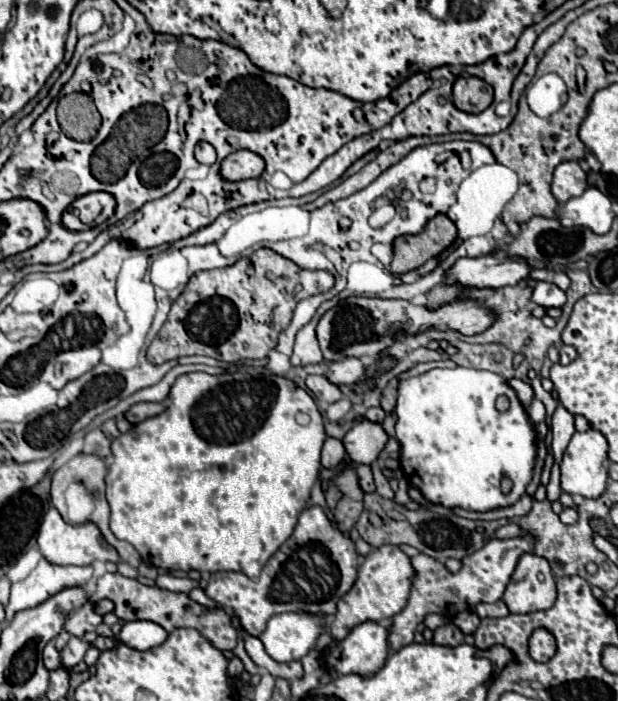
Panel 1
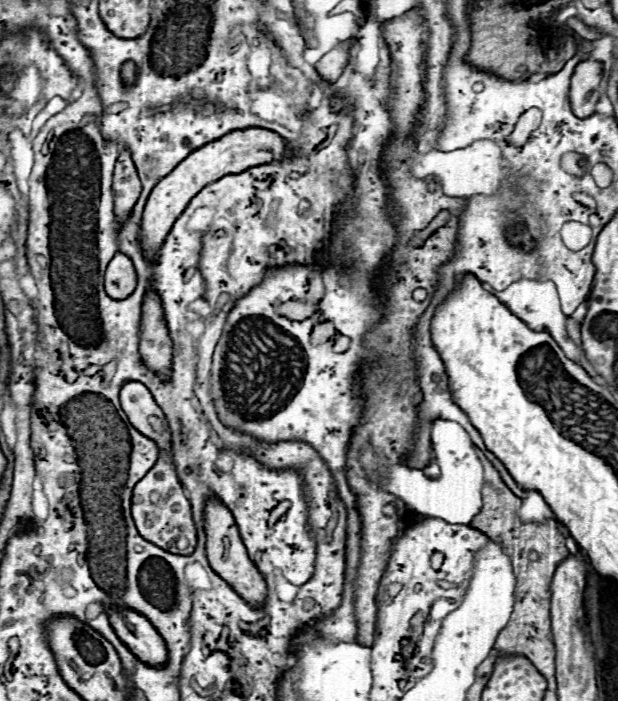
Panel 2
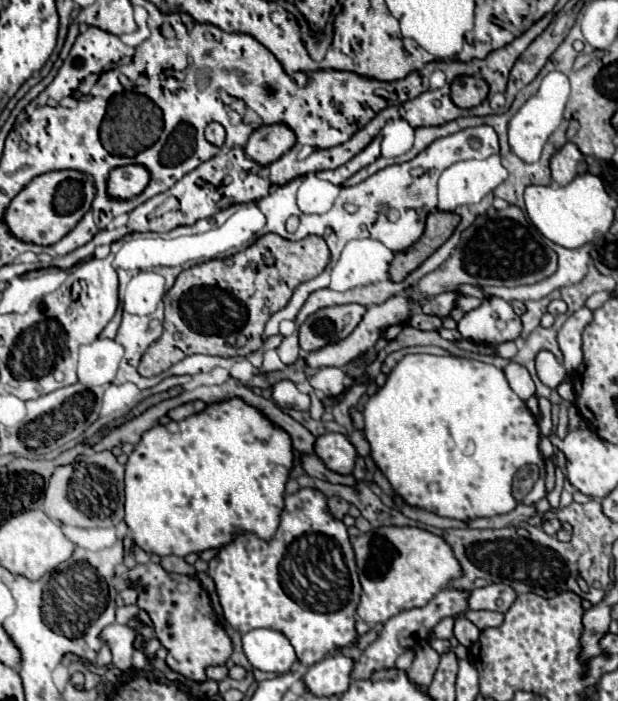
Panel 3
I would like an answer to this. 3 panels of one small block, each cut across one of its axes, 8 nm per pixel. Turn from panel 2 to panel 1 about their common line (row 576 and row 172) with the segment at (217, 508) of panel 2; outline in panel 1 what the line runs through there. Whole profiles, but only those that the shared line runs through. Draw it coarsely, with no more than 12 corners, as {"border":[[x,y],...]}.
{"border":[[236,150],[222,160],[222,176],[230,182],[260,178],[262,156]]}

